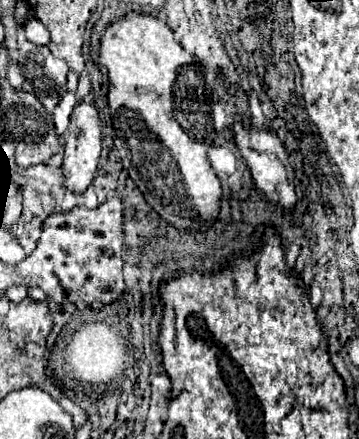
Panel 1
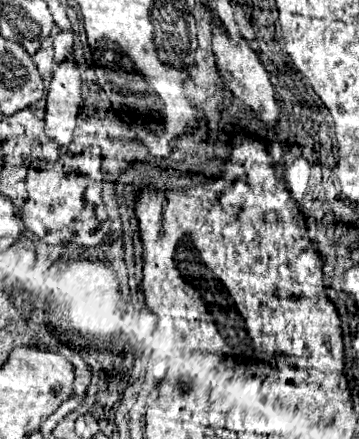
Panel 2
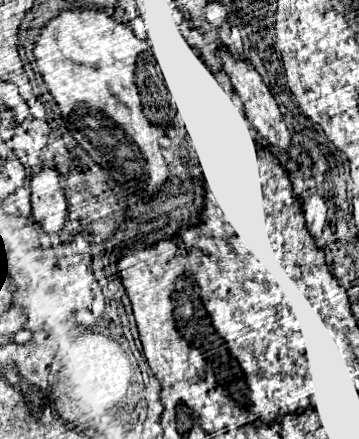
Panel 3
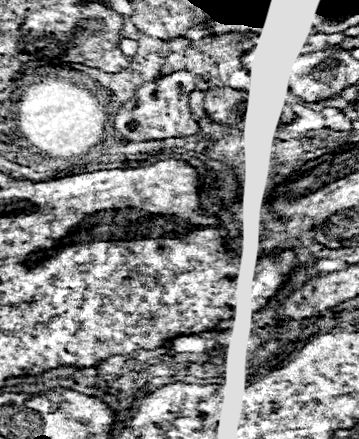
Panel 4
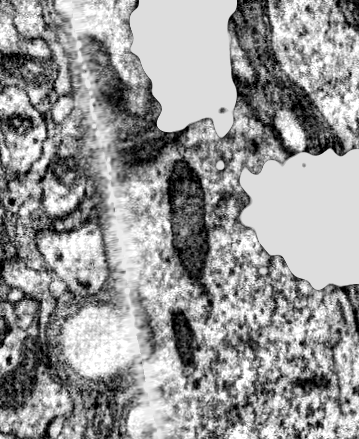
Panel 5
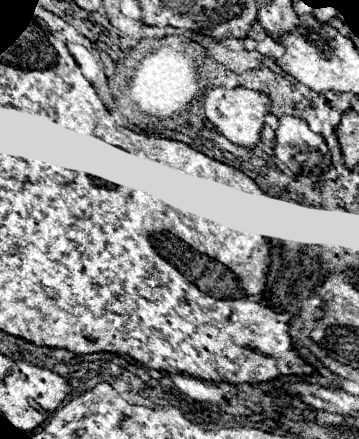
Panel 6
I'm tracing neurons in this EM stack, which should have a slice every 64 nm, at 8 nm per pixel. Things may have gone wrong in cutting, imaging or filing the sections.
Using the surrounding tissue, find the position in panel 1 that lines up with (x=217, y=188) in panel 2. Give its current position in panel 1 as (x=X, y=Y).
(x=230, y=251)

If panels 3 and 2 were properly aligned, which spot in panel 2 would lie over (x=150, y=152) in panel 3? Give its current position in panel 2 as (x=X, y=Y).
(x=159, y=85)

